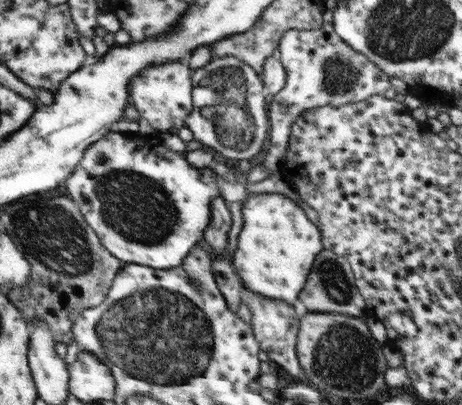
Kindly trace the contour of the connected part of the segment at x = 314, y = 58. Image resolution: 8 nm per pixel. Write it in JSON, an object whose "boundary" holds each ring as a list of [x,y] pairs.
{"boundary":[[[333,21],[324,23],[319,29],[287,31],[280,41],[278,56],[288,78],[282,91],[270,97],[269,101],[270,146],[263,164],[271,173],[280,171],[280,166],[288,160],[292,127],[303,112],[324,105],[340,106],[363,101],[389,87],[387,74],[358,50],[351,49],[335,31]]]}

